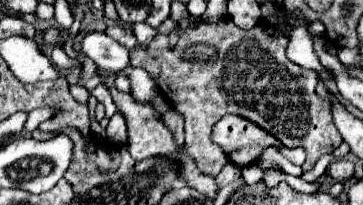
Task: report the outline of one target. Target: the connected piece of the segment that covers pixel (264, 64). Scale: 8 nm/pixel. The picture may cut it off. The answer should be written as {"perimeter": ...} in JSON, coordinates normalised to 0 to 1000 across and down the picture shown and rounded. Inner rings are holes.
{"perimeter":[[[609,83],[603,102],[570,112],[554,102],[537,132],[510,132],[499,141],[499,190],[482,220],[482,239],[460,239],[460,141],[471,141],[471,112],[460,102],[438,132],[438,171],[410,210],[410,220],[377,220],[361,249],[361,327],[388,327],[399,337],[433,405],[449,454],[449,473],[510,571],[510,746],[543,785],[543,815],[565,834],[570,854],[592,863],[609,815],[625,795],[625,756],[581,678],[581,620],[625,551],[664,561],[675,580],[691,580],[697,600],[719,610],[730,639],[747,659],[769,668],[769,688],[785,717],[835,717],[846,756],[846,805],[840,824],[862,815],[873,776],[895,746],[923,737],[945,678],[912,580],[912,502],[901,483],[884,483],[868,444],[873,424],[873,356],[824,327],[791,278],[791,180],[774,161],[747,161],[741,132],[725,141],[725,122],[697,132],[691,151],[658,141],[636,83]],[[730,151],[747,161],[747,200],[730,190],[730,210],[702,200],[697,180],[725,171]]]}

